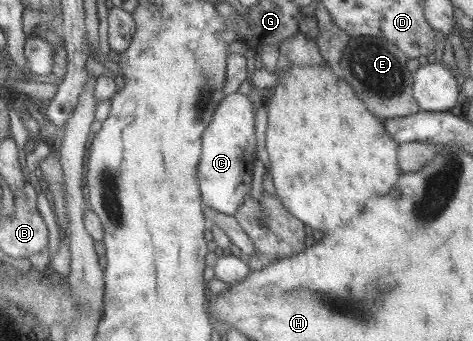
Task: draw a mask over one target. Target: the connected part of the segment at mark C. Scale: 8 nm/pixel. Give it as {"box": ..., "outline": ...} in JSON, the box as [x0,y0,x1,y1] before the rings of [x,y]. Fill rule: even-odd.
{"box":[197,91,255,215],"outline":[[[235,91],[217,104],[211,122],[201,134],[201,156],[197,164],[197,184],[203,206],[233,215],[249,194],[255,160],[255,108],[247,95]]]}

